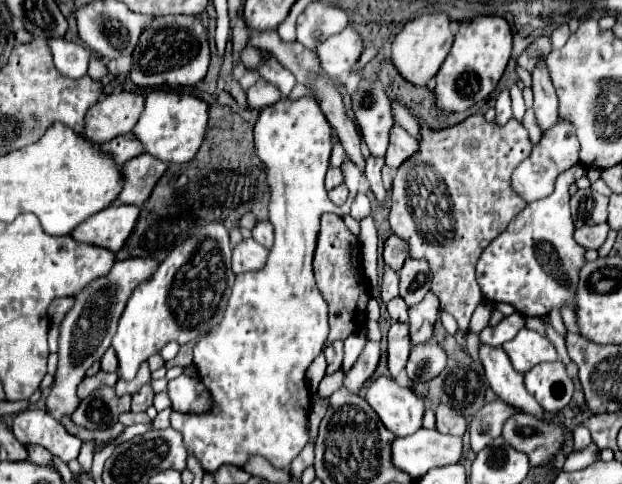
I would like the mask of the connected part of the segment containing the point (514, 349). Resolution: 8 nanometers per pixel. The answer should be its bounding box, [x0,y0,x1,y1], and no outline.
[502,327,558,373]

